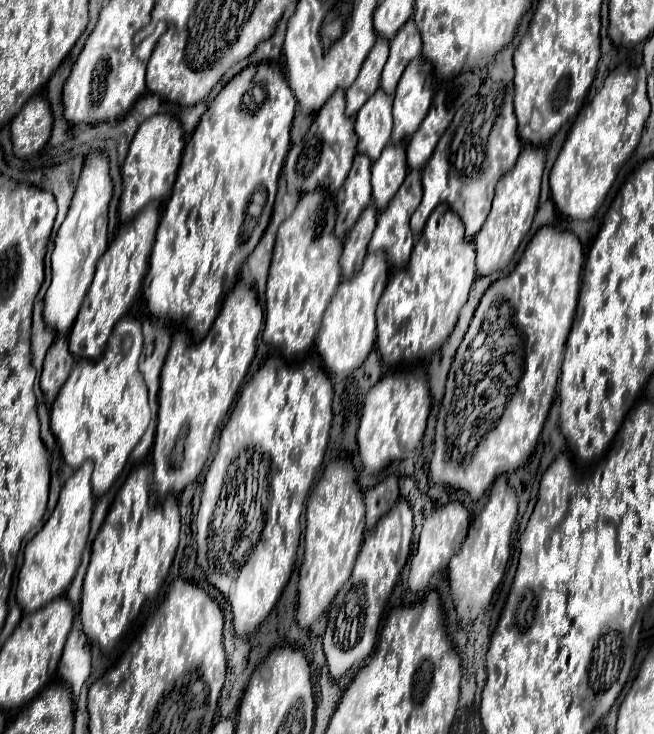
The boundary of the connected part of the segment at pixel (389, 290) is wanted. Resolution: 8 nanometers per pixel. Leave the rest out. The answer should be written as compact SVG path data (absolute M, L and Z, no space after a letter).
M440 206L428 218L422 238L416 242L408 268L394 272L384 288L376 312L376 346L384 364L406 358L424 358L438 350L450 336L462 306L476 280L474 244L464 240L464 224L448 206Z

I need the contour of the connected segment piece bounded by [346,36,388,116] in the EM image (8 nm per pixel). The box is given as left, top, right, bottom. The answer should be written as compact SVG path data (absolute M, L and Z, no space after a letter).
M376 38L376 46L368 52L368 58L364 60L364 66L360 68L360 74L356 82L346 90L346 114L354 116L362 104L378 90L380 86L380 74L388 58L388 40Z

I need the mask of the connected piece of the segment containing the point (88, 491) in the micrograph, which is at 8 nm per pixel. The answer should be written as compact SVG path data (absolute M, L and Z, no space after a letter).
M84 462L84 466L80 466L68 478L68 482L60 492L52 516L42 526L42 530L28 542L24 550L24 564L20 568L18 588L16 588L16 598L24 612L38 610L40 606L48 604L52 598L64 594L80 566L82 550L88 540L92 508L94 508L90 476L92 476L92 462Z

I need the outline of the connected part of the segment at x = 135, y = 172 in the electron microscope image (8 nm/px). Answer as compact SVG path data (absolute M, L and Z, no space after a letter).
M156 114L156 118L148 118L148 122L140 124L140 130L136 132L128 156L122 164L122 180L124 180L120 198L122 220L130 220L152 200L170 198L182 150L184 150L184 130L174 116Z

